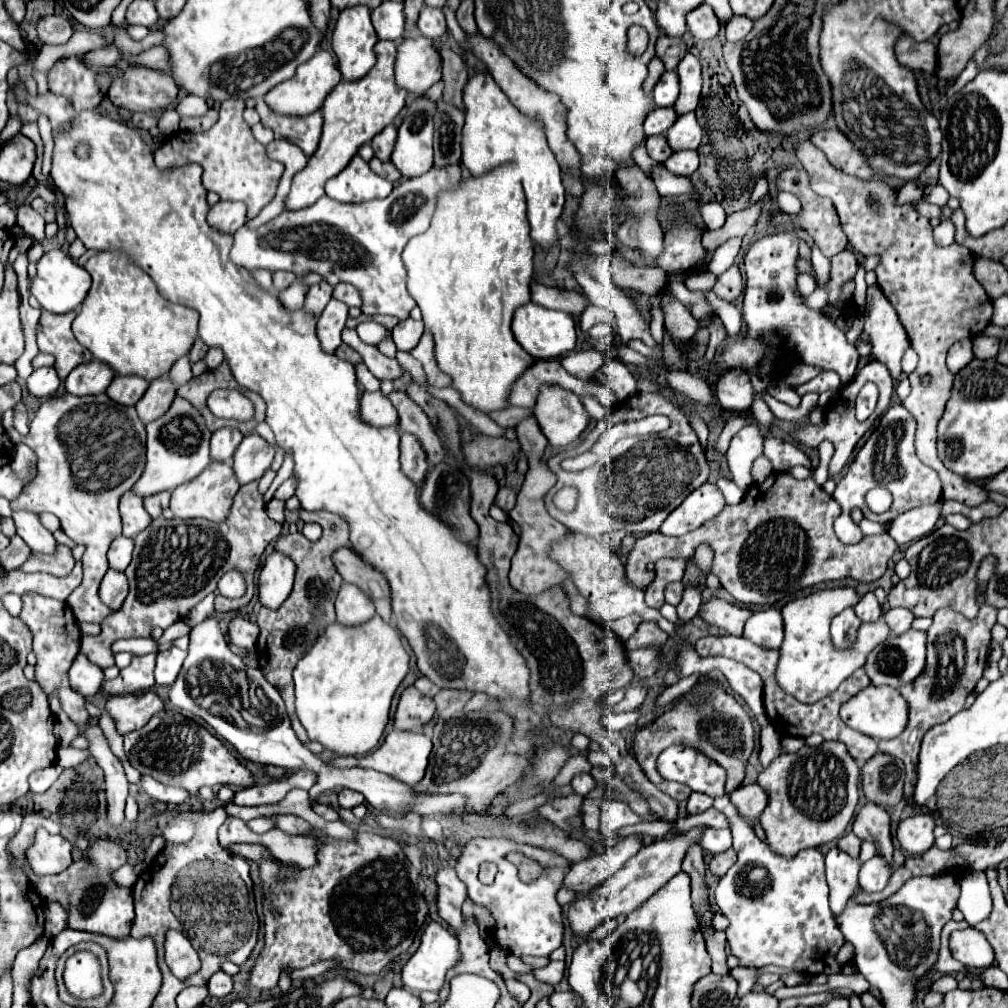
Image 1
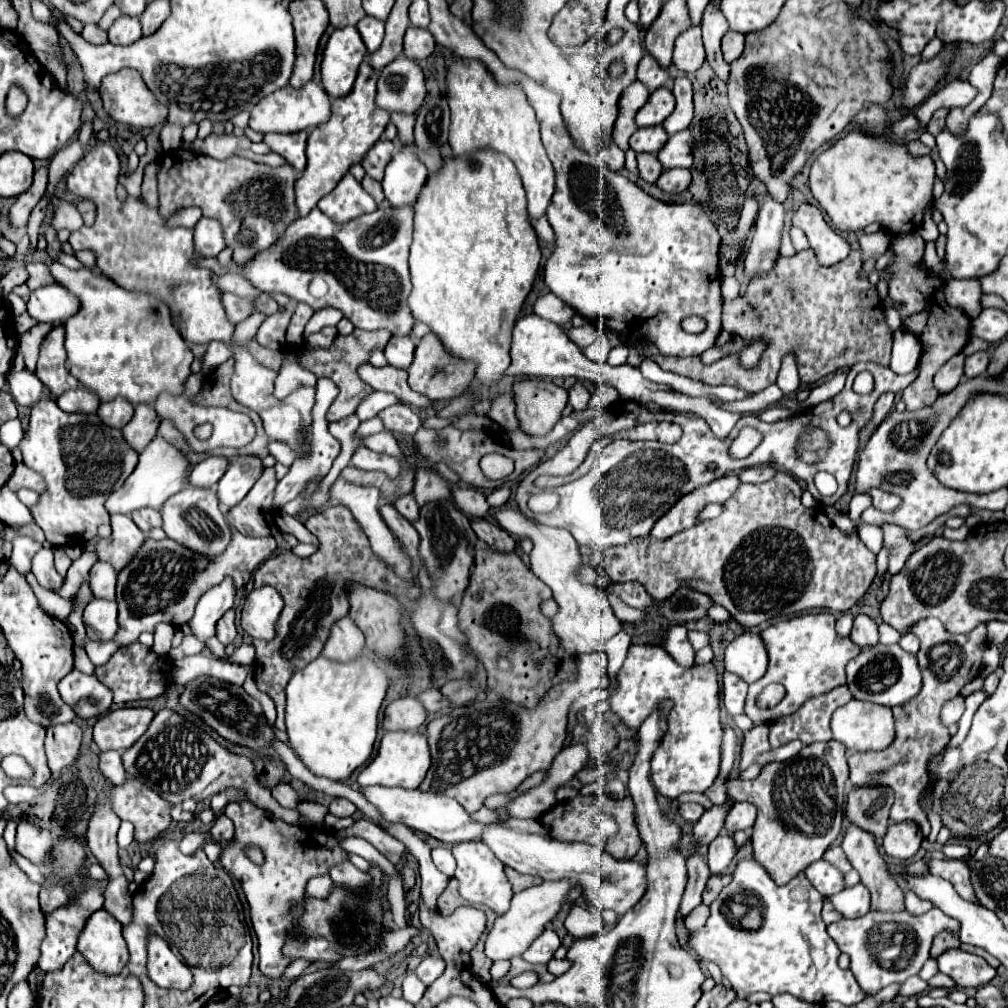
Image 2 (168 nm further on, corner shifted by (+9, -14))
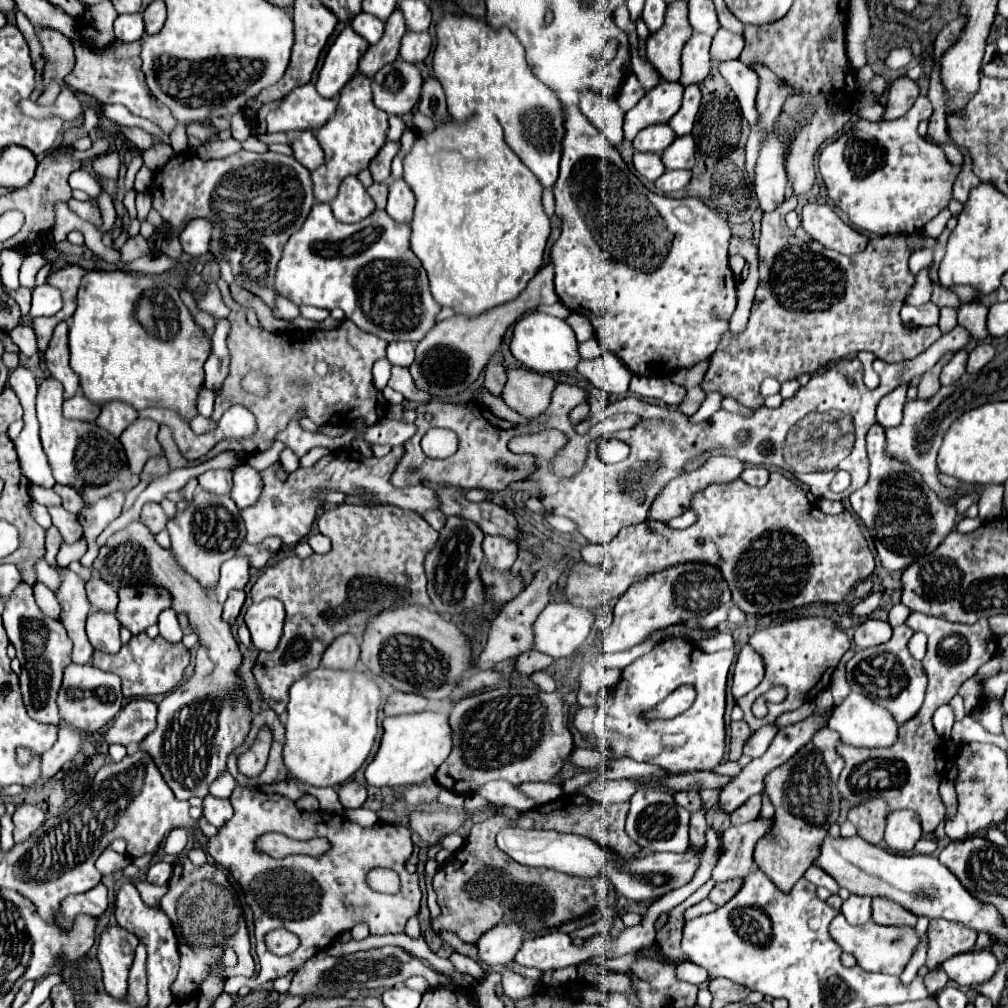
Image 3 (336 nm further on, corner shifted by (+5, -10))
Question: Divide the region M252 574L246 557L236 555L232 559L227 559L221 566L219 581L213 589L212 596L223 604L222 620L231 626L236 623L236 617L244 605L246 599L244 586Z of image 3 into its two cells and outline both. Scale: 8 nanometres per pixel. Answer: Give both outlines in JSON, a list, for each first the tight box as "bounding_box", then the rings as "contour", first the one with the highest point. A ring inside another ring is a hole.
[{"bounding_box":[212,555,252,602],"contour":[[[236,555],[232,559],[227,559],[221,566],[219,581],[213,589],[212,596],[218,602],[225,602],[230,591],[244,590],[252,574],[246,557]]]},{"bounding_box":[221,590,246,626],"contour":[[[233,590],[228,594],[228,598],[223,602],[223,610],[221,613],[222,620],[229,623],[231,626],[236,623],[236,617],[240,614],[240,609],[244,605],[244,600],[246,599],[246,594],[244,590]]]}]

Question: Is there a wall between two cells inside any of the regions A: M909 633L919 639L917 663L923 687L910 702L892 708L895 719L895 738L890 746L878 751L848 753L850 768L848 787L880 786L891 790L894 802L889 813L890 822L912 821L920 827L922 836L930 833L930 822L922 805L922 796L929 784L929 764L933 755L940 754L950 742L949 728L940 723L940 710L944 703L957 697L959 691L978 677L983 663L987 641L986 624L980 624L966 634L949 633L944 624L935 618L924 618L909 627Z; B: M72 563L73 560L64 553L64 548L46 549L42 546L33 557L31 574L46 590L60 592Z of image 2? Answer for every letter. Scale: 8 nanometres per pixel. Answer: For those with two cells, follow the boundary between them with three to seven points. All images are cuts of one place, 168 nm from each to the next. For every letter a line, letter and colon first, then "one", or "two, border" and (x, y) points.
A: one
B: two, border (53, 548), (54, 568), (64, 576)

